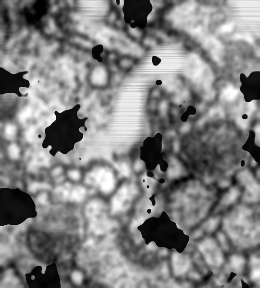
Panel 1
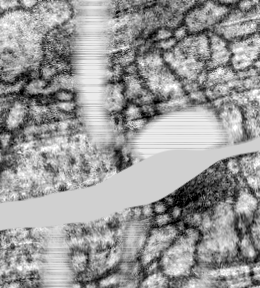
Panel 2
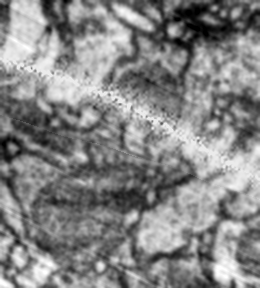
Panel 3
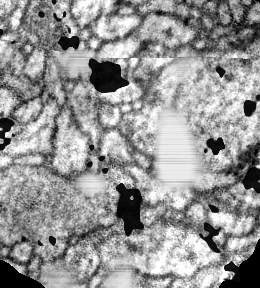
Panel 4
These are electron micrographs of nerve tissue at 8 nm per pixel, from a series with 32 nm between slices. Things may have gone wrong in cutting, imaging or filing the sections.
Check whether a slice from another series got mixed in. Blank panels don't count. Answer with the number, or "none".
3

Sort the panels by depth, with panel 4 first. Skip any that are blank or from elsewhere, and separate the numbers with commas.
4, 2, 1

